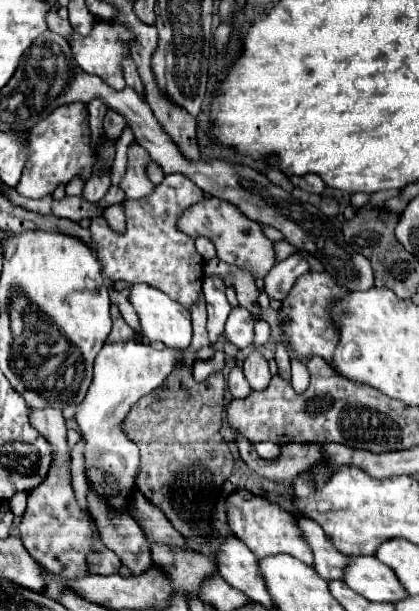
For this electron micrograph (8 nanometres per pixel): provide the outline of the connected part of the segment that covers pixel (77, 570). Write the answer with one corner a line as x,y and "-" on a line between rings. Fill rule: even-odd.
31,409
31,425
49,439
53,447
53,463
45,481
29,493
27,509
21,517
21,541
29,555
41,563
47,571
63,575
65,579
81,579
91,575
87,555
93,551
95,523
87,511
77,505
77,497
71,485
71,455
67,443
67,427
61,409

